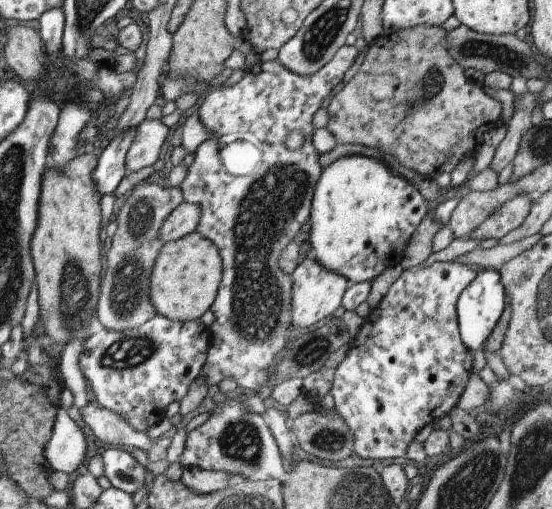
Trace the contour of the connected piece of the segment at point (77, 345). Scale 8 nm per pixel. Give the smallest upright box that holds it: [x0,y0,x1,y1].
[58,338,90,409]

